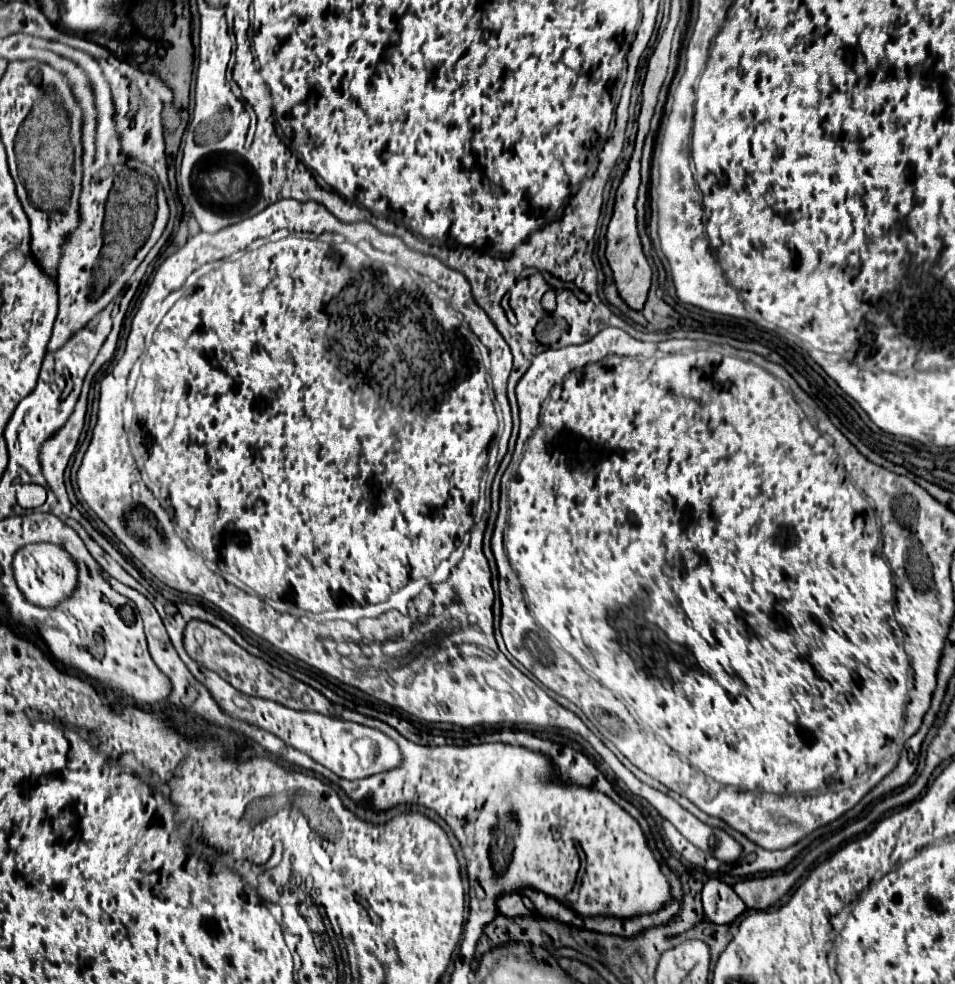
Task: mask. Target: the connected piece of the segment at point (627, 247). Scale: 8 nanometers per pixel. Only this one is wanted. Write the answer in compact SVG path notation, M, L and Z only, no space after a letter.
M633 152L625 175L619 184L621 190L617 190L617 194L615 194L613 216L607 226L607 260L613 270L615 286L619 290L619 296L633 310L641 310L645 306L647 292L651 286L651 268L643 256L641 240L637 236L637 224L635 224L635 198L637 198L637 188L641 183L640 161L639 152Z

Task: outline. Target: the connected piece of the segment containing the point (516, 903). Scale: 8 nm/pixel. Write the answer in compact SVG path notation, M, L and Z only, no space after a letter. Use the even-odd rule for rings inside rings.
M509 896L509 900L507 898L499 898L497 900L497 908L499 908L499 912L503 916L509 916L509 918L513 918L513 916L525 916L523 900L521 898L513 898L513 896Z

